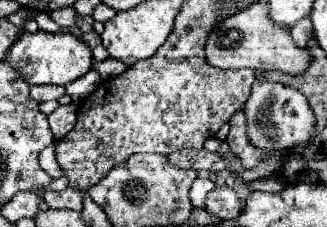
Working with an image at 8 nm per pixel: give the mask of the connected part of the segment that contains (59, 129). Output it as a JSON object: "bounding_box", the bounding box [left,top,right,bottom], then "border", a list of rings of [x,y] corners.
{"bounding_box":[48,103,76,139],"border":[[[70,103],[66,107],[58,107],[54,113],[48,115],[48,121],[50,121],[50,131],[54,133],[54,139],[62,139],[76,125],[76,105]]]}

